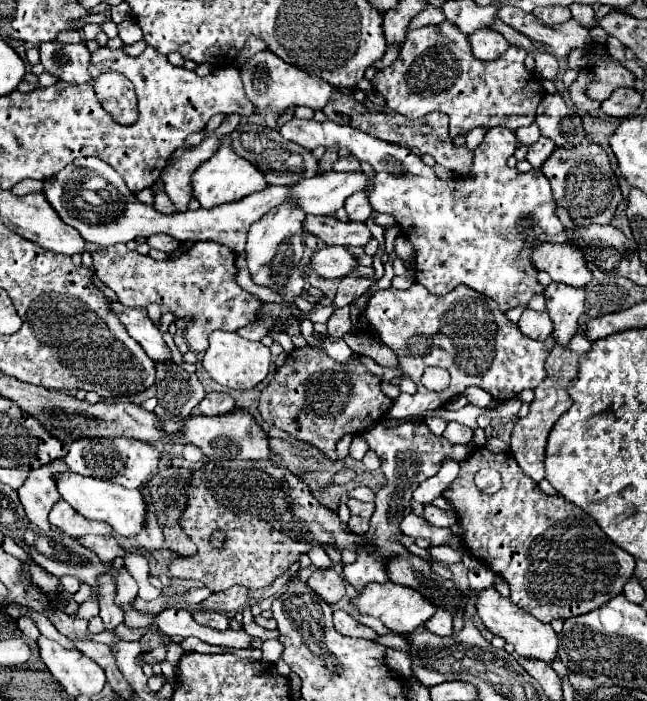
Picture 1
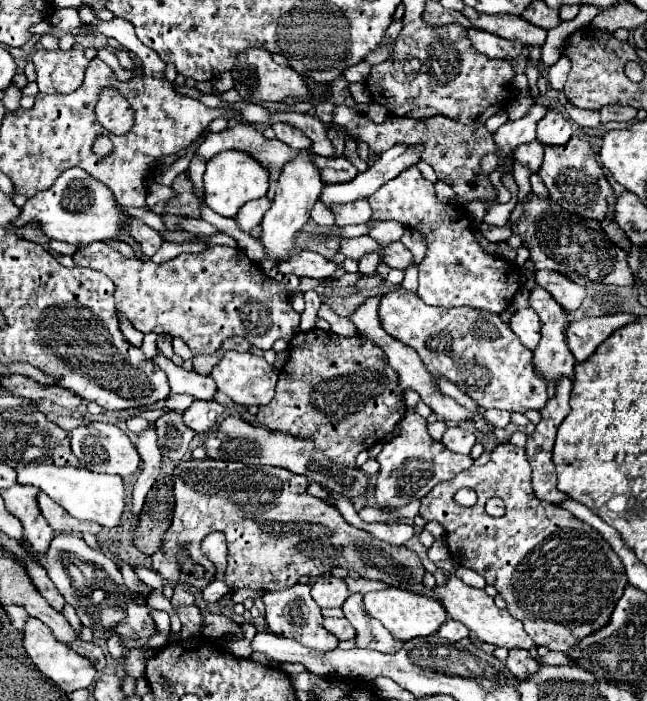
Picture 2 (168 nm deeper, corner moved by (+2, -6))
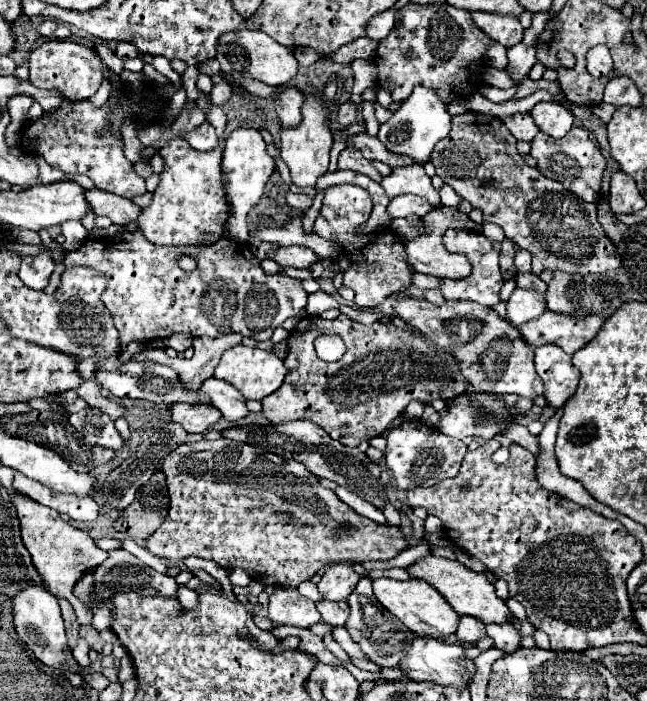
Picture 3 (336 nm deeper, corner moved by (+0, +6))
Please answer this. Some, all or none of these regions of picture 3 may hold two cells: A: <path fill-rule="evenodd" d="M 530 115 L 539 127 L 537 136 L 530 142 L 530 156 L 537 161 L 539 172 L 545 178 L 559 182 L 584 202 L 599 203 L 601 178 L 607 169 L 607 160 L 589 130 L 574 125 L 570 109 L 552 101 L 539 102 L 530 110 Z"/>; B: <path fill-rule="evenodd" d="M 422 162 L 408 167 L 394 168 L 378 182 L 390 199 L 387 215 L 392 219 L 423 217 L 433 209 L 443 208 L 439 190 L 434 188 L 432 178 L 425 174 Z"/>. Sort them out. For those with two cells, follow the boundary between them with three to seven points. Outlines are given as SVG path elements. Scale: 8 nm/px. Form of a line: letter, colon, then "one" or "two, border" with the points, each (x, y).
A: two, border (573, 124), (561, 137), (553, 137), (539, 131)
B: two, border (389, 198), (403, 193), (413, 193), (423, 197), (434, 208)

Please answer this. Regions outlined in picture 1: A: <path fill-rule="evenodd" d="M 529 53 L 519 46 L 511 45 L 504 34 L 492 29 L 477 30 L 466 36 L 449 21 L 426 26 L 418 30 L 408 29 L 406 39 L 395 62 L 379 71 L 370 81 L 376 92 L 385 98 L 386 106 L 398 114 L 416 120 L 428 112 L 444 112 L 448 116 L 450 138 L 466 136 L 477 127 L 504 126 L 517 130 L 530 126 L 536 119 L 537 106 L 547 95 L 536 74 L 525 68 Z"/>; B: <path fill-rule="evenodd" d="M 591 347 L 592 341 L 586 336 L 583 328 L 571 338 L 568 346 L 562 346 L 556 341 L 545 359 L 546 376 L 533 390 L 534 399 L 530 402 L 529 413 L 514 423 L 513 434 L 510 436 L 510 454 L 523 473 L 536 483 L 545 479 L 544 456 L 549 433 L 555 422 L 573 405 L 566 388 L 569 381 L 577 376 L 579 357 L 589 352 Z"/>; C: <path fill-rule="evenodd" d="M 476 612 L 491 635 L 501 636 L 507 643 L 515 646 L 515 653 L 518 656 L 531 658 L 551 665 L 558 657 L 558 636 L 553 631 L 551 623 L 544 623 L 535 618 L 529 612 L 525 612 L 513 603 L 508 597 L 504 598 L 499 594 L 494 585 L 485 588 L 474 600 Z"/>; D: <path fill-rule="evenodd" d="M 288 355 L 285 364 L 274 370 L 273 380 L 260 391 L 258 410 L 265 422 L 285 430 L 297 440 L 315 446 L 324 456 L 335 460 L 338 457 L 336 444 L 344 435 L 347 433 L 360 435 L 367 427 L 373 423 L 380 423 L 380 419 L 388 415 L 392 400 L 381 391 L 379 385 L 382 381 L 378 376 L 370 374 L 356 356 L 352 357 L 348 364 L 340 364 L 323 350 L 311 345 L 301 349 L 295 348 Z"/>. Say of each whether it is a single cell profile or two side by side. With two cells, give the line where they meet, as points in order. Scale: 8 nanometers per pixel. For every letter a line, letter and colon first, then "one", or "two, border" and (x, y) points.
A: two, border (468, 36), (467, 39), (471, 52), (479, 60), (493, 60), (512, 45)
B: one
C: one
D: one

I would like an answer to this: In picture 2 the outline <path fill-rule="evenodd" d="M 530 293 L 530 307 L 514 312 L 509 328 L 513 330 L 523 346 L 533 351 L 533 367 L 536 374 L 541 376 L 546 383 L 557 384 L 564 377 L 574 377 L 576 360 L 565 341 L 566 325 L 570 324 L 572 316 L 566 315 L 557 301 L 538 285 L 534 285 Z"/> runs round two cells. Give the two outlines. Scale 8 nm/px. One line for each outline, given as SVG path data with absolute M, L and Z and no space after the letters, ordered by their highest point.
M534 285L534 287L530 289L530 293L529 306L533 308L533 311L537 312L543 327L540 331L539 345L537 345L535 350L532 350L534 371L538 376L541 376L541 379L544 379L546 383L552 382L553 384L557 384L564 377L574 377L576 360L569 351L565 341L566 325L570 324L572 316L566 315L566 313L562 311L561 306L557 304L557 301L538 285Z
M523 308L514 312L509 322L509 328L528 350L535 350L539 345L540 331L543 327L539 315L533 311L533 308Z

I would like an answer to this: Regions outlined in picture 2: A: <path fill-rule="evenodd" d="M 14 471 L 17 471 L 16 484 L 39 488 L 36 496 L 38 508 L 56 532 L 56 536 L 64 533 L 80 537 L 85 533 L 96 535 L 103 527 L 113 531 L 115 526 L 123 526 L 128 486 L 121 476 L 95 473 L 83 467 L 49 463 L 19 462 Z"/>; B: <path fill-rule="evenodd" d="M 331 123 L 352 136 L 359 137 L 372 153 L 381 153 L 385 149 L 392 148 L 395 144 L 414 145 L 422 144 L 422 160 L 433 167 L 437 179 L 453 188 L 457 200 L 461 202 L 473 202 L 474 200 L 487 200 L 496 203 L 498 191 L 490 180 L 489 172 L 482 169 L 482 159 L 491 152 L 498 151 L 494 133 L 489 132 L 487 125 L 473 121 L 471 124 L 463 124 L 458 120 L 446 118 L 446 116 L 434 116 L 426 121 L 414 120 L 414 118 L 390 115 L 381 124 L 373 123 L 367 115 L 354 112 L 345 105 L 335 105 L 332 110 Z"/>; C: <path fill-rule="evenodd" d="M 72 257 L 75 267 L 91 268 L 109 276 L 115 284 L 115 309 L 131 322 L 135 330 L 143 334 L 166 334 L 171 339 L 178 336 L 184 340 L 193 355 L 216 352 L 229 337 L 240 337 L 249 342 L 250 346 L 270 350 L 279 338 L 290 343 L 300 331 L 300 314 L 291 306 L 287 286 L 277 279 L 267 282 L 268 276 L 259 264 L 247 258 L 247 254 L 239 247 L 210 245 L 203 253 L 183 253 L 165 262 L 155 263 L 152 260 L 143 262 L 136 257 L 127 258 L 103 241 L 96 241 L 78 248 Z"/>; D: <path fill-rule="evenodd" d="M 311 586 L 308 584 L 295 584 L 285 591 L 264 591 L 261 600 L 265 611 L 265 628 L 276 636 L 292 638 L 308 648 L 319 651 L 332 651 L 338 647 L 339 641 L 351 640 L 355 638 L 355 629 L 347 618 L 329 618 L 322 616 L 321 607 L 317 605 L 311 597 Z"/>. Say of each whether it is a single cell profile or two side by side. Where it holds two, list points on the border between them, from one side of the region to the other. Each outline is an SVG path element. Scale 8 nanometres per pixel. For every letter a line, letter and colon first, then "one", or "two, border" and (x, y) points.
A: two, border (40, 491), (77, 519), (95, 521), (102, 527)
B: one
C: one
D: two, border (324, 618), (322, 626), (340, 640)

